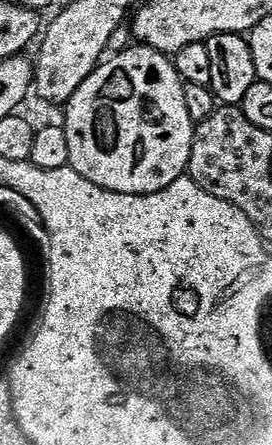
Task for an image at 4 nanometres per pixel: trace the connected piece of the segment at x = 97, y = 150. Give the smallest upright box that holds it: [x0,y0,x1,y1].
[65,46,197,195]

